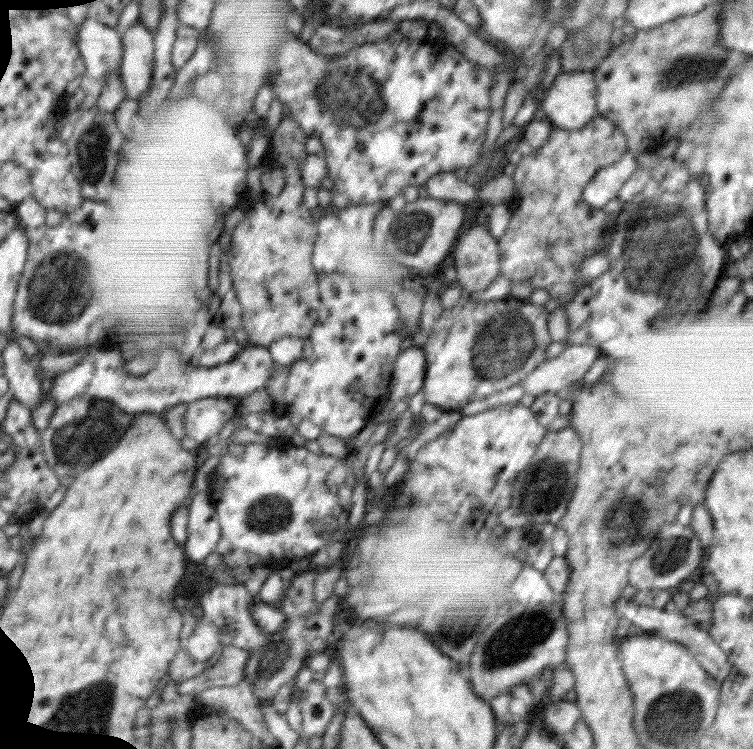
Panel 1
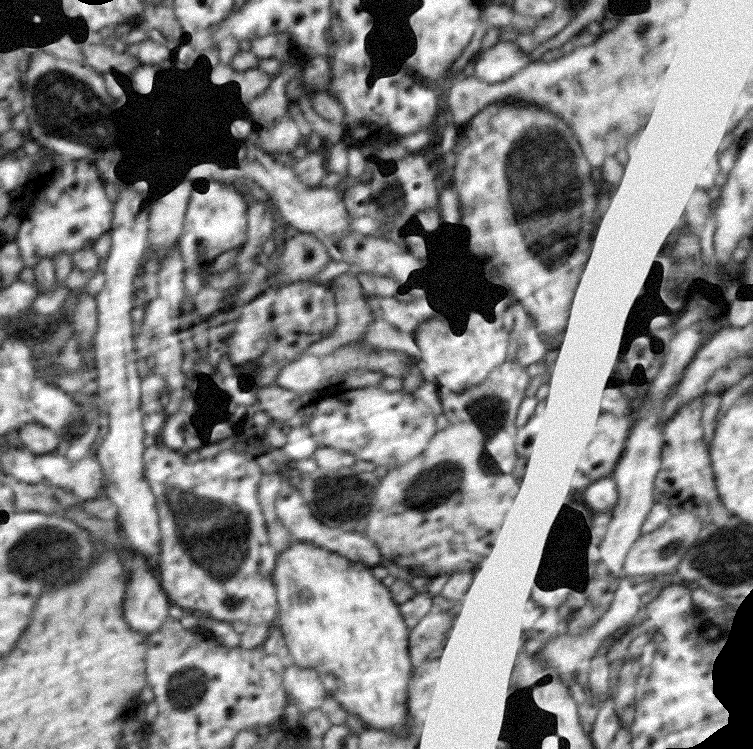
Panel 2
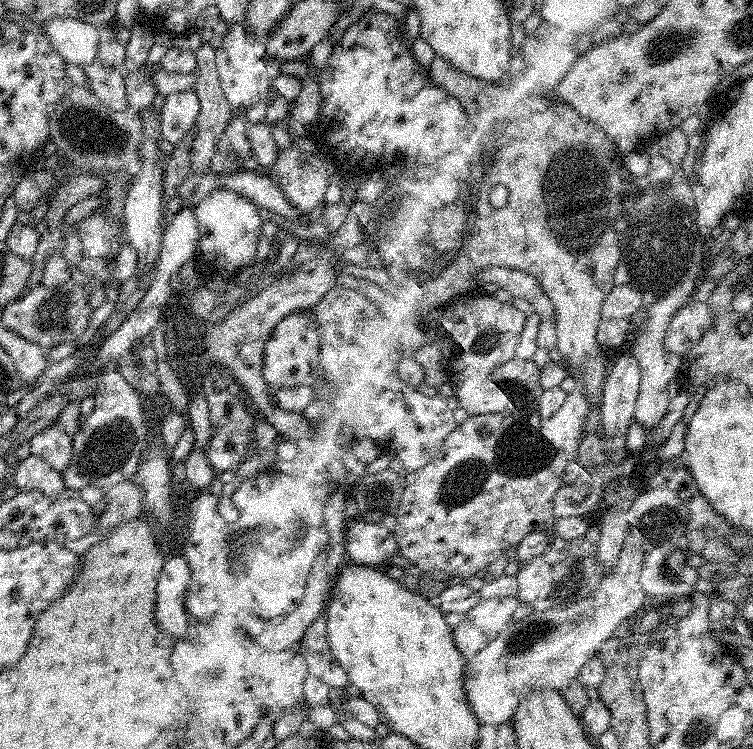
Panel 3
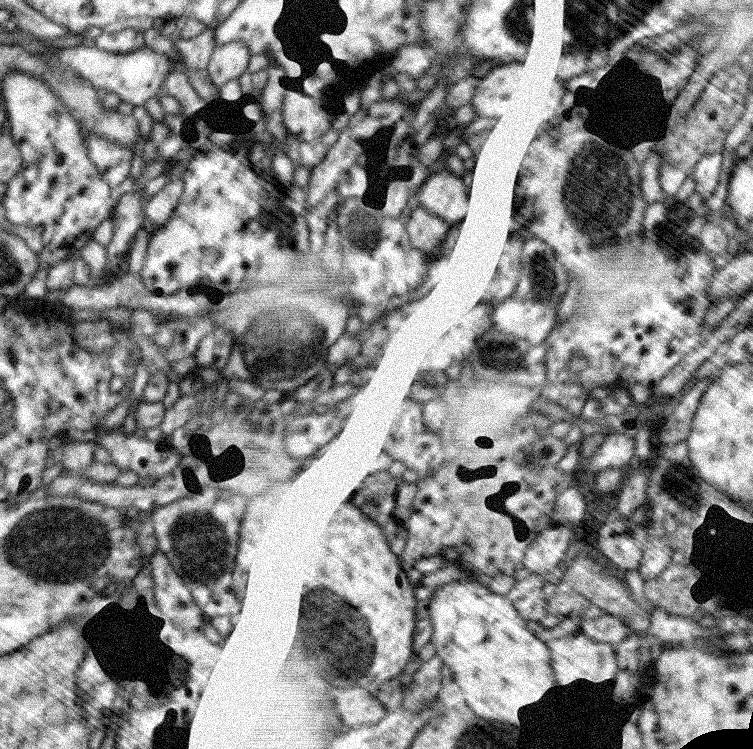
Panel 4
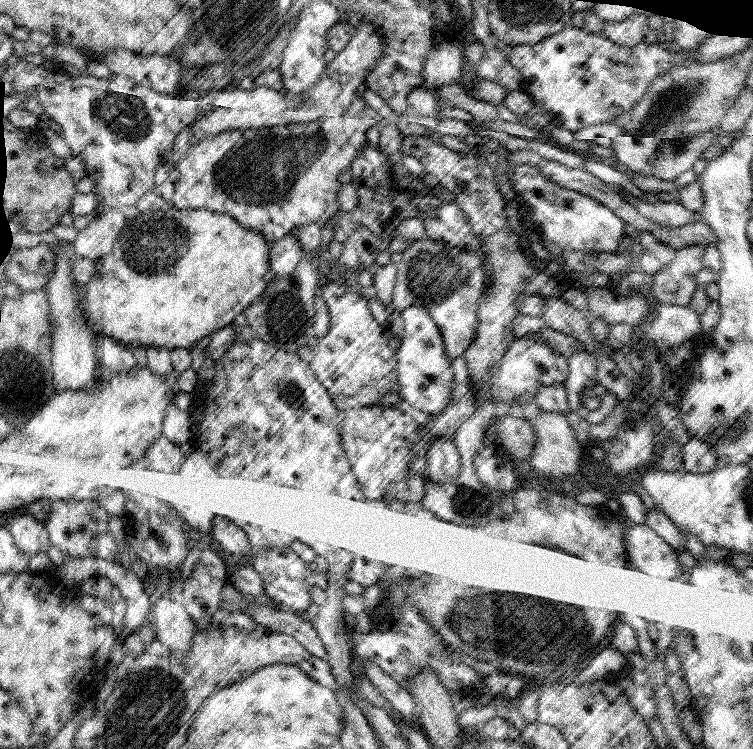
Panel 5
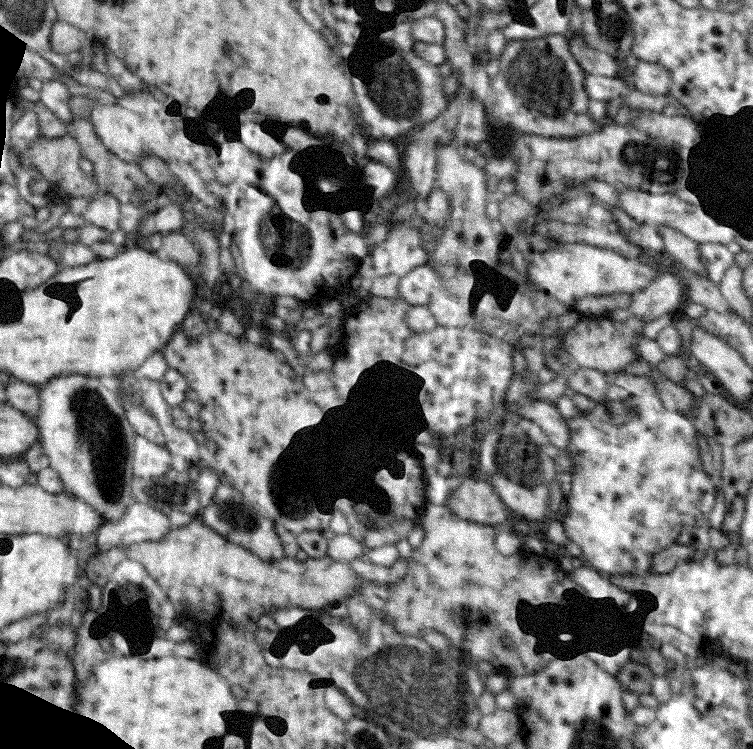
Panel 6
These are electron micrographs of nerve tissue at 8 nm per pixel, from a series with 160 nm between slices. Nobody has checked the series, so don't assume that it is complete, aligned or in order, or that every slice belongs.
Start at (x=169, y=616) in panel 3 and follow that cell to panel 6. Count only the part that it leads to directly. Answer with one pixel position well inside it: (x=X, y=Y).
(x=258, y=138)

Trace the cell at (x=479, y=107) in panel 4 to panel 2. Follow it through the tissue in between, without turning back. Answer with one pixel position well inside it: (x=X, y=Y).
(x=502, y=62)

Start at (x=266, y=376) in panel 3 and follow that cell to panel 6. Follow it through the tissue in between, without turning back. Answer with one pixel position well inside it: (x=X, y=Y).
(x=450, y=308)

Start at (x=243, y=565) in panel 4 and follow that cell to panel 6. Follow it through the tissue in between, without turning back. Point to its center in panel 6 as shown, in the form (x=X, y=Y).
(x=104, y=318)

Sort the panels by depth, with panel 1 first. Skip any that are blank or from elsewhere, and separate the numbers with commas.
1, 6, 3, 2, 5, 4

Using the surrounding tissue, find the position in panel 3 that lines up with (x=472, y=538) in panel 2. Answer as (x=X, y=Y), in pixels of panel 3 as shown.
(x=500, y=537)

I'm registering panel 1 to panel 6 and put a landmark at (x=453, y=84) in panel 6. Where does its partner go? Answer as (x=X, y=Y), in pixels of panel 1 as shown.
(x=80, y=368)

